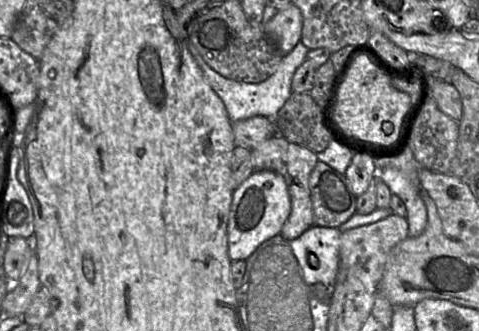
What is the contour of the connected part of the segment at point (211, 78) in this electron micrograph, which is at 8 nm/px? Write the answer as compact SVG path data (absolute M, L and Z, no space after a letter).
M186 41L186 45L201 68L205 80L224 103L228 117L232 123L255 116L274 119L292 94L291 82L293 75L296 69L306 60L309 51L309 49L299 41L290 53L283 56L277 70L270 77L263 82L253 84L223 77L206 64L201 54L191 42Z

